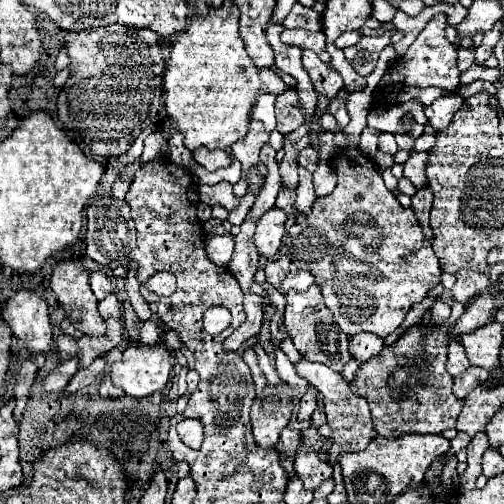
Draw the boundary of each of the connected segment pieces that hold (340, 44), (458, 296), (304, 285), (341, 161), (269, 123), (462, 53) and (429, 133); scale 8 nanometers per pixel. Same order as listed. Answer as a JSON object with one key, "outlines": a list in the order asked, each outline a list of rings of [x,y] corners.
{"outlines":[[[[346,31],[346,33],[342,33],[338,39],[336,39],[336,47],[338,49],[344,49],[344,47],[352,47],[352,45],[356,45],[358,41],[360,41],[360,33],[358,31]]],[[[460,269],[456,273],[456,283],[452,287],[452,297],[466,305],[474,295],[482,293],[488,285],[488,277],[480,271],[472,271],[472,269]]],[[[290,273],[278,287],[280,293],[286,293],[290,289],[296,289],[296,291],[306,291],[310,285],[314,283],[314,277],[312,273]]],[[[344,133],[350,143],[334,159],[338,173],[338,185],[334,193],[318,197],[312,205],[312,213],[296,215],[296,223],[284,235],[284,245],[288,247],[290,261],[314,273],[316,283],[322,287],[324,303],[332,309],[336,323],[346,335],[356,333],[374,333],[386,337],[400,327],[410,307],[426,297],[426,293],[440,283],[440,265],[438,257],[432,251],[432,243],[424,239],[422,227],[414,217],[412,209],[404,209],[398,199],[384,187],[384,181],[376,165],[360,155],[358,151],[358,133]]],[[[262,95],[252,111],[252,119],[262,121],[266,131],[274,131],[276,129],[276,115],[274,115],[274,95]]],[[[458,47],[458,69],[460,69],[460,73],[464,73],[472,63],[474,63],[474,47],[470,47],[470,49]]],[[[426,123],[424,125],[424,133],[414,143],[414,149],[416,151],[430,151],[430,147],[434,145],[434,135],[436,135],[436,131]]]]}

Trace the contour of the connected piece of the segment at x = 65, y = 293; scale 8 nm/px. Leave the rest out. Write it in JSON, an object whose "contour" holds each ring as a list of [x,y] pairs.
{"contour":[[[58,261],[52,269],[50,287],[78,331],[86,335],[102,335],[106,331],[98,315],[98,299],[88,283],[88,271],[80,261]]]}

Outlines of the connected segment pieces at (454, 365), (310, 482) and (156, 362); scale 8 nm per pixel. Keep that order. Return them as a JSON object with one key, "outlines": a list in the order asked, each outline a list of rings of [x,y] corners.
{"outlines":[[[[450,341],[448,343],[448,361],[446,361],[446,369],[452,377],[460,375],[462,371],[466,371],[470,367],[470,361],[466,359],[464,347],[458,341]]],[[[298,447],[296,455],[294,469],[306,489],[316,489],[322,481],[332,477],[332,467],[318,459],[318,451],[314,447]]],[[[132,345],[122,361],[112,363],[112,383],[132,397],[148,397],[166,387],[172,357],[164,345]]]]}

